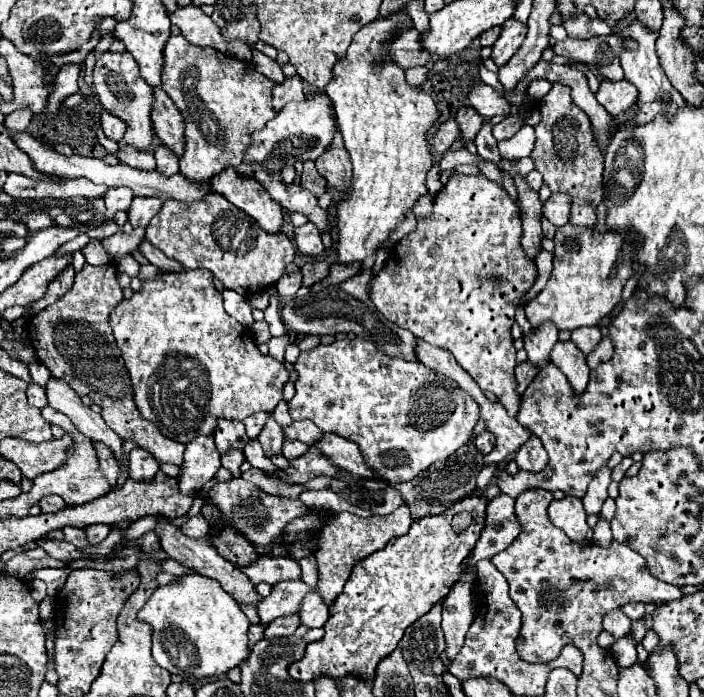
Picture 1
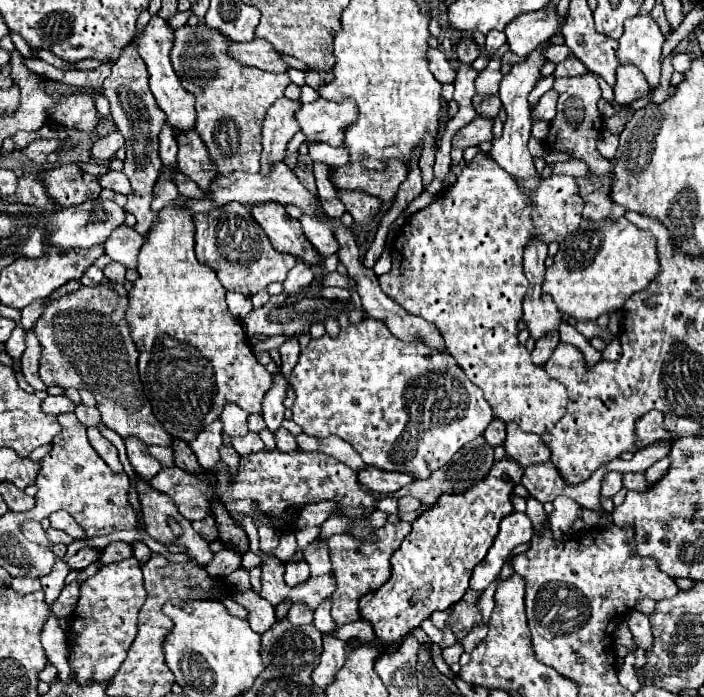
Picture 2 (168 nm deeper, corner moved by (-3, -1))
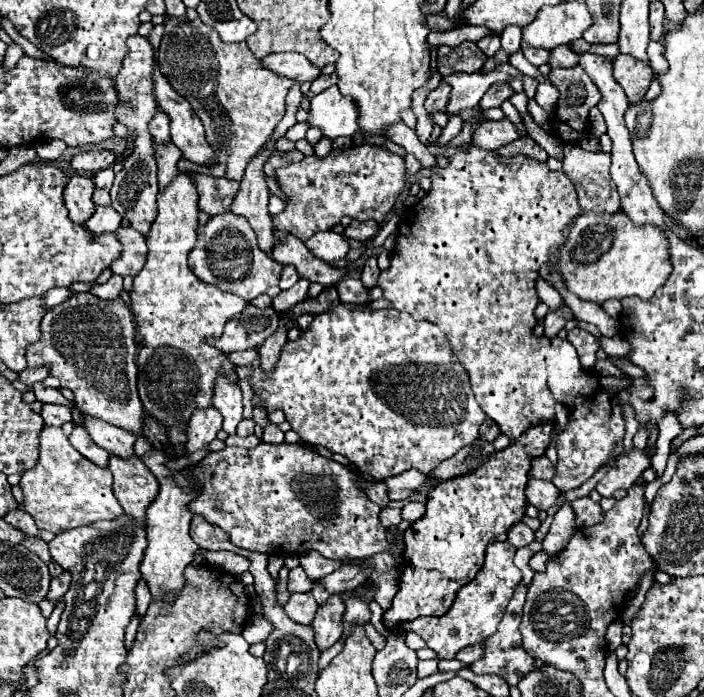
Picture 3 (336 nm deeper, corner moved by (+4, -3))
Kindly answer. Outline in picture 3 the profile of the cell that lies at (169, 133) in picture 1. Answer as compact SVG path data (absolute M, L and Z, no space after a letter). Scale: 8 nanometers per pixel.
M191 174L197 184L199 192L199 210L207 212L209 216L225 214L231 210L233 198L239 192L239 182L227 178L213 178L203 174Z

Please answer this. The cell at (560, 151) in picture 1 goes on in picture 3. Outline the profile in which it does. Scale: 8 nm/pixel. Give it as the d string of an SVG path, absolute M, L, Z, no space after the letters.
M575 64L571 68L553 68L549 74L549 80L561 92L557 110L555 110L557 118L553 118L555 134L565 142L577 142L577 140L585 138L587 136L587 118L585 116L589 116L589 110L593 106L597 106L597 102L601 100L599 88L593 84L593 80L589 80L587 72L579 64Z

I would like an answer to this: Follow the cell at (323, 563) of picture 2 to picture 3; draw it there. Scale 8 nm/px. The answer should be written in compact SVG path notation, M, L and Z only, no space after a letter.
M307 552L307 554L301 556L301 566L303 566L303 570L307 572L307 576L311 580L321 580L323 576L331 574L333 570L337 570L341 566L341 562L327 560L319 552Z

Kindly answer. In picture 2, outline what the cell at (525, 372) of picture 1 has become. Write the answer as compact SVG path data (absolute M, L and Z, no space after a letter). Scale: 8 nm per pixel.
M552 332L546 338L538 340L536 342L536 348L532 350L532 362L534 362L534 366L544 366L546 360L552 356L554 348L558 346L558 342L560 342L558 340L558 332Z

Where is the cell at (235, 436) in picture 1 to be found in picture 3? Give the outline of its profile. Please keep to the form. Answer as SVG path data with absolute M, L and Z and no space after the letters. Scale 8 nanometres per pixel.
M225 372L217 376L213 386L213 406L223 414L223 430L227 434L235 434L237 424L243 420L243 400L239 384L233 384Z

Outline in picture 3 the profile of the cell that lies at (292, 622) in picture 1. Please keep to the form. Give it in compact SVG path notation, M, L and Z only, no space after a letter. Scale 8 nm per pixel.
M307 592L307 594L291 594L291 598L289 598L287 606L285 606L285 614L291 620L299 622L299 624L311 624L317 606L319 604L313 600L311 592Z

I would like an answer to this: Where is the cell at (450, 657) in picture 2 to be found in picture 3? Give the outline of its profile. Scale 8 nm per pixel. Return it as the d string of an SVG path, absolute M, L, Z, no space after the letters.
M481 642L481 644L473 644L473 646L463 648L455 658L457 658L459 662L463 662L465 666L471 666L473 662L477 662L477 660L481 658L483 650L485 650L485 644L483 644L483 642Z

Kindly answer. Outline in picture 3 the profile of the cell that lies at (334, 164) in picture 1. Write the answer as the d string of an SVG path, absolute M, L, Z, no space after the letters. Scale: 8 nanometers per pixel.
M353 220L351 226L345 228L345 236L353 238L353 240L359 240L359 242L365 242L365 240L373 238L377 232L379 232L379 224L373 222L373 220L369 220L369 222Z

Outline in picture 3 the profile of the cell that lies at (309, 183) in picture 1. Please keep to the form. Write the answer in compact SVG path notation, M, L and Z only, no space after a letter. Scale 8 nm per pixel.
M273 150L273 154L269 156L269 160L265 162L265 174L267 176L273 176L273 172L281 166L287 166L291 162L299 162L303 158L303 154L299 150L291 150L291 152L279 152L279 150Z

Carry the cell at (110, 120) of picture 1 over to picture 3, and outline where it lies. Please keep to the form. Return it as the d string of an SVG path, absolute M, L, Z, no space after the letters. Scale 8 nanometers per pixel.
M87 150L87 152L79 152L71 158L71 166L81 172L81 174L95 174L99 170L109 168L115 162L115 154L107 152L107 150Z

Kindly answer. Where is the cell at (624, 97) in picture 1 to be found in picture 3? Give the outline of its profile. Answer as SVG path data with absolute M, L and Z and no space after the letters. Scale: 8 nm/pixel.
M617 54L617 58L613 60L613 76L625 90L629 102L637 104L643 100L653 80L653 70L643 60L635 60L633 56Z

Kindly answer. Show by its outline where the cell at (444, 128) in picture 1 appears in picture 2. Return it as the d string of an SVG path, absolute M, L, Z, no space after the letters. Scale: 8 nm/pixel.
M476 116L470 124L460 128L452 138L452 145L456 148L478 146L484 140L492 140L492 120Z

